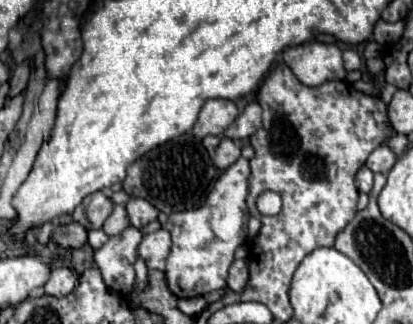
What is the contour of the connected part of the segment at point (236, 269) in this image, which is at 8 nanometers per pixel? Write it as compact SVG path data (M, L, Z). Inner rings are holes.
M233 260L229 266L229 276L227 276L227 286L235 292L241 292L249 280L249 270L247 270L247 260Z

